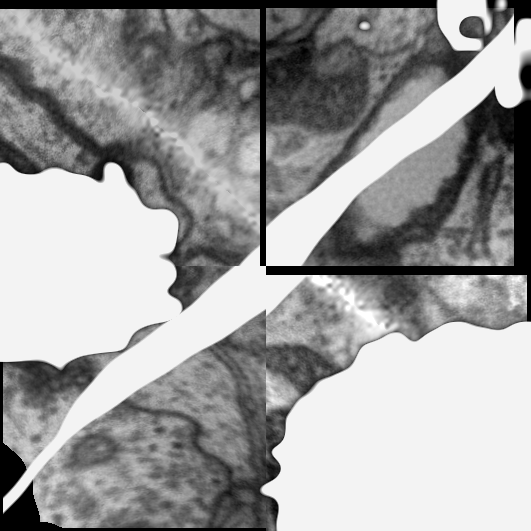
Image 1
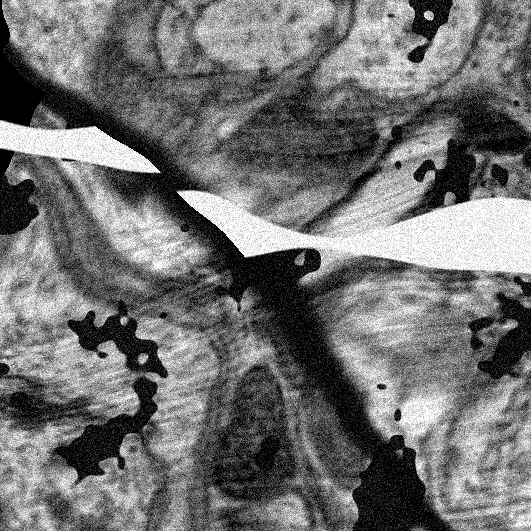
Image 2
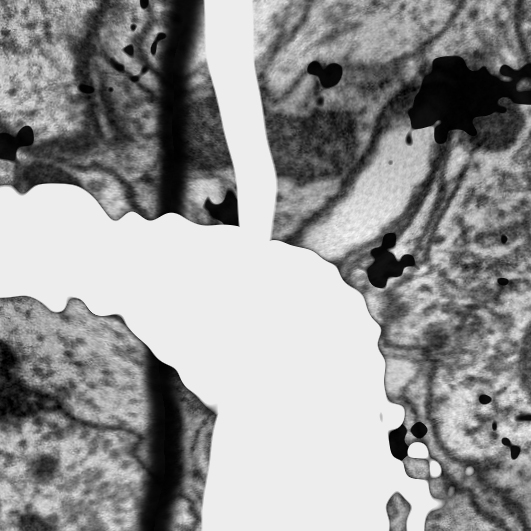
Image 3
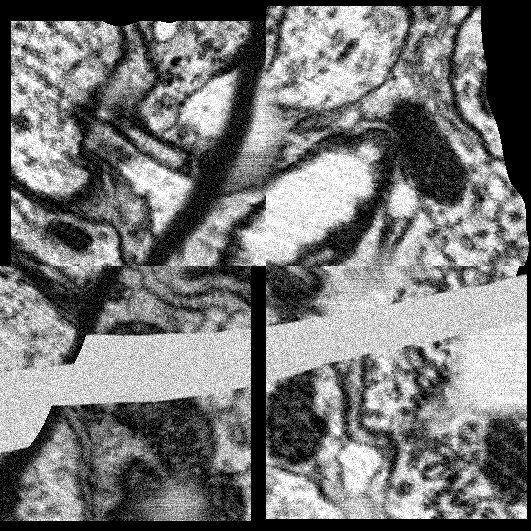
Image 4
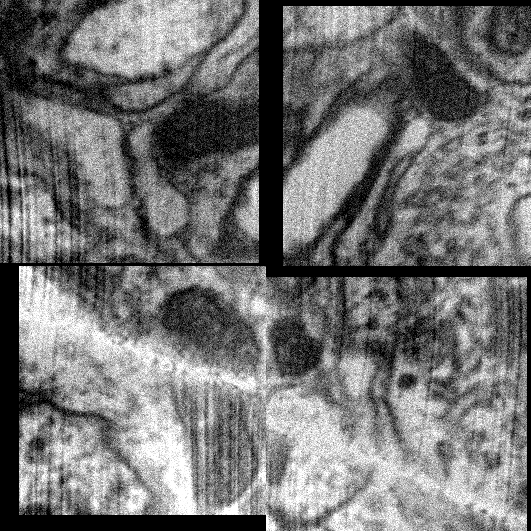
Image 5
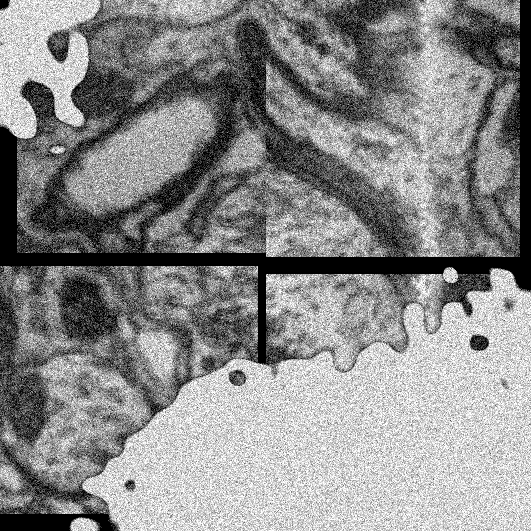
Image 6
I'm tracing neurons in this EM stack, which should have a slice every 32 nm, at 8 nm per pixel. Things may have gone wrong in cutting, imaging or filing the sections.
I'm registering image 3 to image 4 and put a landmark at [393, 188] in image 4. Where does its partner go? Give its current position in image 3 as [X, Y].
[447, 156]

